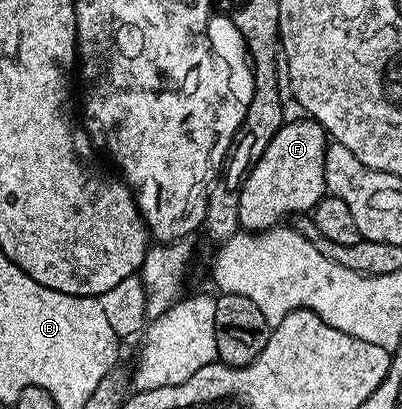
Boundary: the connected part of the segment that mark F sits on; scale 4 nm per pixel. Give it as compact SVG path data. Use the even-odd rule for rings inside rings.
M307 116L302 117L296 122L284 121L283 127L275 133L273 140L269 140L265 152L253 163L246 178L243 179L243 185L239 187L239 225L244 231L270 230L287 220L287 217L290 219L292 216L314 211L316 204L328 193L325 180L325 156L329 135L320 122Z

